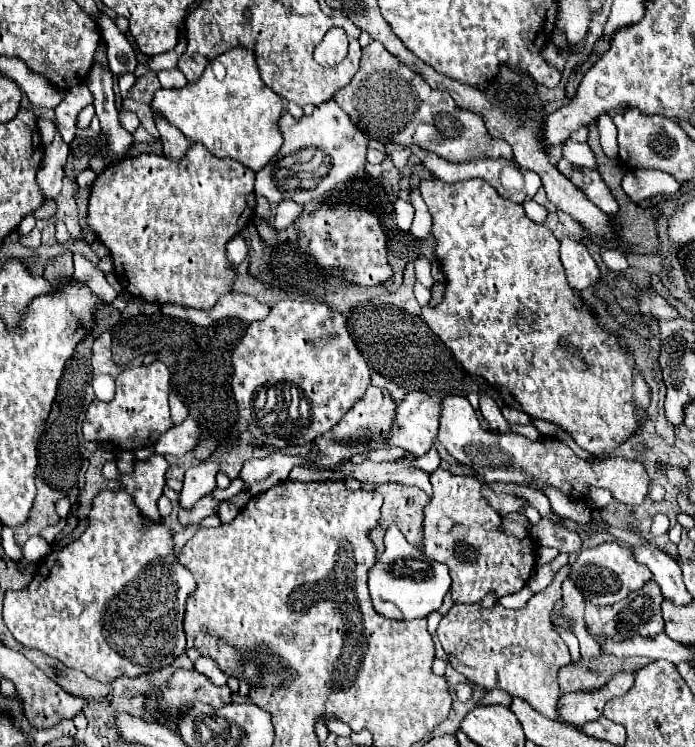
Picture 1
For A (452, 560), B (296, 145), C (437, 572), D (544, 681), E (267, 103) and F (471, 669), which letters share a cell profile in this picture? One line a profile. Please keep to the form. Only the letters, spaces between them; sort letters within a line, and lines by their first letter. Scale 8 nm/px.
A
B
C
D F
E

